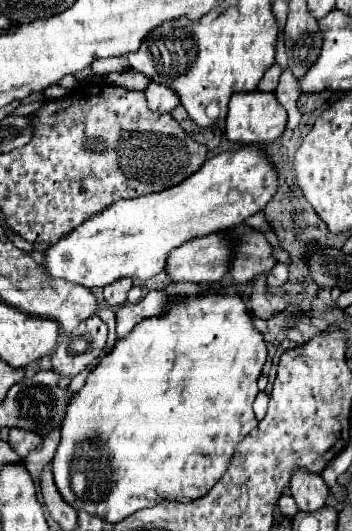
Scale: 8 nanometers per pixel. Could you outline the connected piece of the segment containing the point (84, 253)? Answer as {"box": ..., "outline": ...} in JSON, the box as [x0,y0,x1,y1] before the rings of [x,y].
{"box":[40,146,276,290],"outline":[[[256,146],[222,152],[208,158],[196,174],[168,190],[112,202],[106,210],[94,214],[94,218],[88,218],[44,250],[44,264],[40,268],[48,278],[74,282],[90,290],[104,288],[120,278],[148,280],[164,270],[166,258],[176,246],[238,226],[248,216],[264,210],[276,186],[274,168]]]}

